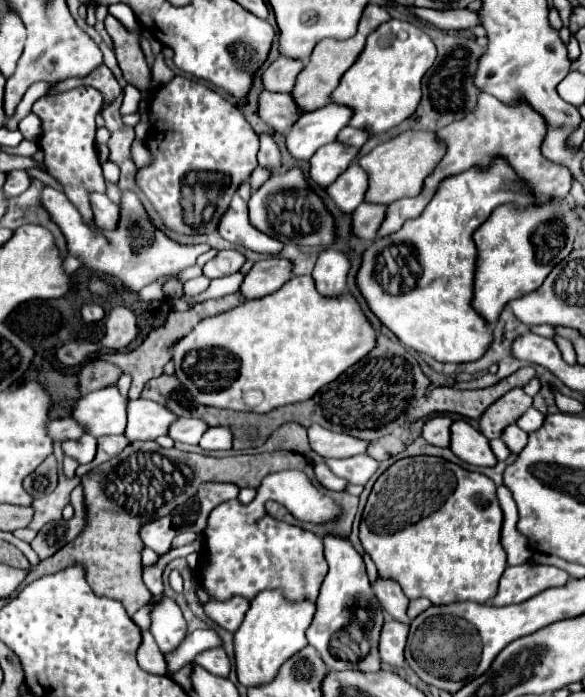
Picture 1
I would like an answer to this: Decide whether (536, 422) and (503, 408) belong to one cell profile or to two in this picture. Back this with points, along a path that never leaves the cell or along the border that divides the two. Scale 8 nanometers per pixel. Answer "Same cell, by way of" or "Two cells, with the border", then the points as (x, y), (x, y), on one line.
Two cells, with the border (516, 424), (516, 421), (533, 406)

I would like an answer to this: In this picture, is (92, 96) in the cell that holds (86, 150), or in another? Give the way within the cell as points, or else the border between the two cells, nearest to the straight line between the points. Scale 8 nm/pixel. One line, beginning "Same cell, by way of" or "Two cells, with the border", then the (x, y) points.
Same cell, by way of (88, 145), (81, 141), (76, 112)

